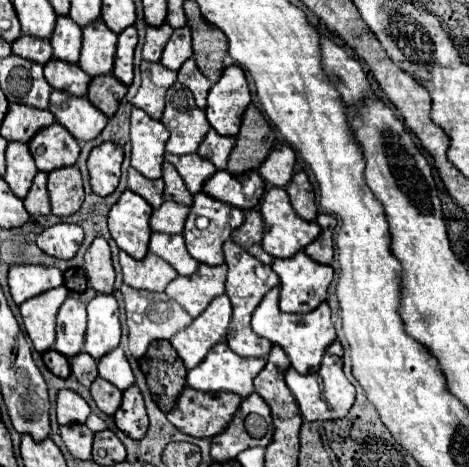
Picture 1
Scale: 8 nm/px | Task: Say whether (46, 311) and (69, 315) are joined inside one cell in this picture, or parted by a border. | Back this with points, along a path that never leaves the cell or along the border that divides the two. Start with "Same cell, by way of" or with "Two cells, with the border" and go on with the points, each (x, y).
Two cells, with the border (53, 349), (56, 337), (55, 327), (57, 315), (60, 306), (62, 306), (64, 300), (66, 300), (67, 297), (69, 297)

